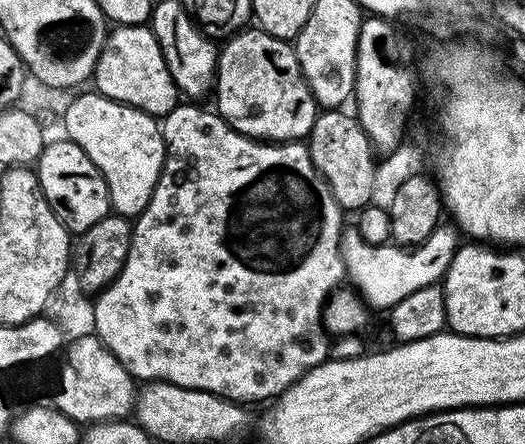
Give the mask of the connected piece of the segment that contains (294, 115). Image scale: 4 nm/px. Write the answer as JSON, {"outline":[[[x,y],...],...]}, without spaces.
{"outline":[[[242,29],[220,44],[215,76],[215,110],[239,133],[266,143],[296,143],[308,140],[319,108],[299,65],[296,46],[290,40],[271,37],[260,29]]]}

